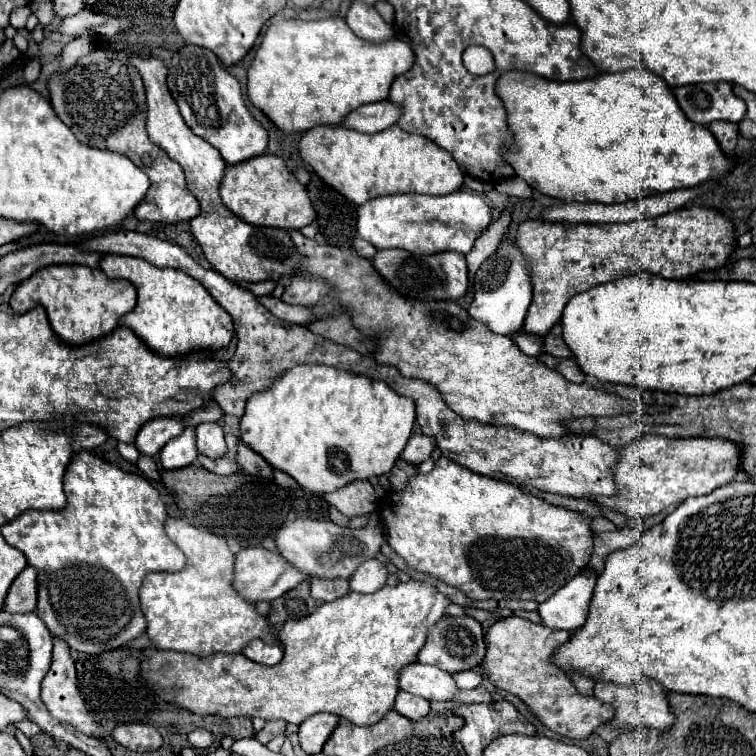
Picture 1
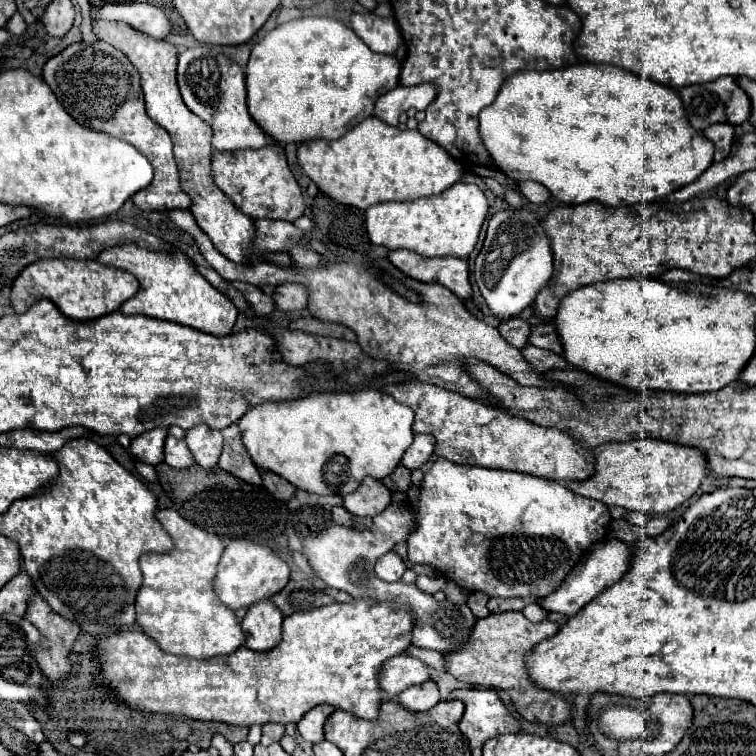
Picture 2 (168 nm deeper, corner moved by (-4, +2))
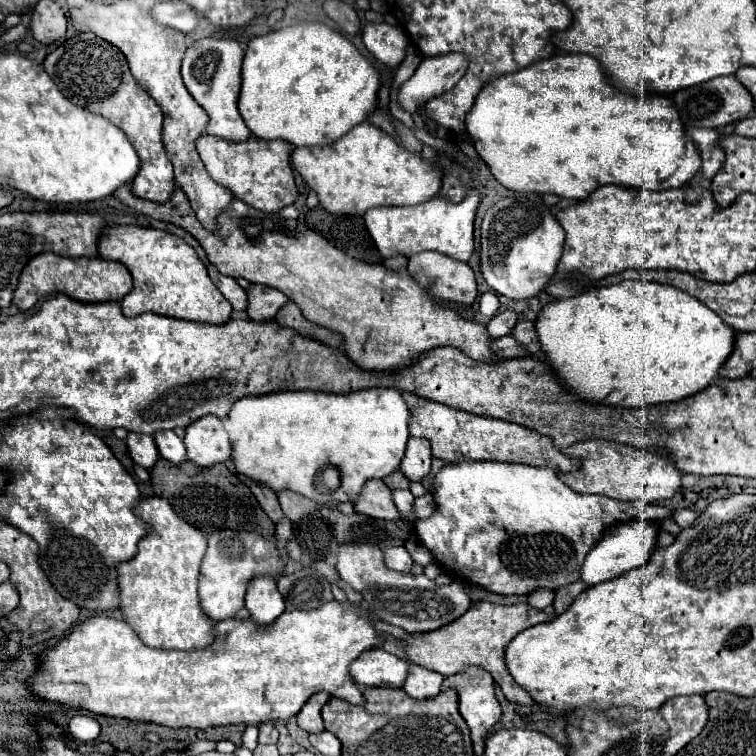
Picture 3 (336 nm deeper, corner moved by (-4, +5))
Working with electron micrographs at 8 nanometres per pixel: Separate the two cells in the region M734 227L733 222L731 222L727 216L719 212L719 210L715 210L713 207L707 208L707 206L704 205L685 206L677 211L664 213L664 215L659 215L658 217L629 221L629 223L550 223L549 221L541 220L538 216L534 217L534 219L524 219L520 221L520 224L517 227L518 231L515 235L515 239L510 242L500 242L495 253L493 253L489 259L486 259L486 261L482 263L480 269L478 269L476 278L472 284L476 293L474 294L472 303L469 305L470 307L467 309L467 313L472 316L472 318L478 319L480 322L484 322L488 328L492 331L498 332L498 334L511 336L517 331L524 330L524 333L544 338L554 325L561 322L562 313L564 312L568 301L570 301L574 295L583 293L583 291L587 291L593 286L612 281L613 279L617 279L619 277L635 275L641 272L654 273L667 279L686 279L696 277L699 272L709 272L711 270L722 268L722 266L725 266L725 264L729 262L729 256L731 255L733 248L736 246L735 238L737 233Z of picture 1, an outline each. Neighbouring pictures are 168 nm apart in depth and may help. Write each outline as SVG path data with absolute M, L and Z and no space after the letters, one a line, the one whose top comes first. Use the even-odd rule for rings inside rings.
M704 205L685 206L658 217L629 223L550 223L538 216L534 219L524 219L520 221L513 240L523 257L527 259L533 290L532 303L528 308L522 330L532 336L544 338L554 325L561 322L566 304L574 295L619 277L649 272L667 279L686 279L696 277L699 272L722 268L729 262L729 256L736 246L737 233L734 227L733 222L719 210Z
M500 242L495 253L486 259L473 281L474 299L467 313L484 322L492 331L511 336L522 330L528 308L532 303L533 290L527 259L523 257L515 242Z

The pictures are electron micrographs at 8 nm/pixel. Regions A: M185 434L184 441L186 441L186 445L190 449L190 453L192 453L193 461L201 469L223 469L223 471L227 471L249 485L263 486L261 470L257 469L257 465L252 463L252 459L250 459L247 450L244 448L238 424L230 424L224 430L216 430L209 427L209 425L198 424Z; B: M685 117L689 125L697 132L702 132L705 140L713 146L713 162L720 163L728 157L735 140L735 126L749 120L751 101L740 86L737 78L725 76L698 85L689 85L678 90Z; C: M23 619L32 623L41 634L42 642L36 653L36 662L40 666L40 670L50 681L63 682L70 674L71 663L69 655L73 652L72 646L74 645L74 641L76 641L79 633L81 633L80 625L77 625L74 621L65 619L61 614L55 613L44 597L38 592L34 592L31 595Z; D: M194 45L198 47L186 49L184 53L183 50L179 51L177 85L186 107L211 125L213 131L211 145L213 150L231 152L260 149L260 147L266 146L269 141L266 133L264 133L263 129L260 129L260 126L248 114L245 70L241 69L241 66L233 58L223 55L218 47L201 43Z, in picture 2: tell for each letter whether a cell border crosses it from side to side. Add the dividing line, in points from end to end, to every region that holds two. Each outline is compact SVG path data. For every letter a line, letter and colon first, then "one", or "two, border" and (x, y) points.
A: two, border (221, 430), (222, 449), (217, 467)
B: two, border (734, 126), (726, 123), (715, 123), (701, 131)
C: one
D: one

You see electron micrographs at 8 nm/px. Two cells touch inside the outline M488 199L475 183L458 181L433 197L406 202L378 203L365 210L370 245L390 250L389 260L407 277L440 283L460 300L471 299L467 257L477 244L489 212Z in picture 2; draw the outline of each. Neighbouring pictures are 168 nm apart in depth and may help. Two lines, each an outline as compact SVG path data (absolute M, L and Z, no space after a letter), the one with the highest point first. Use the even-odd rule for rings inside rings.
M458 181L433 197L423 197L406 202L378 203L365 210L365 226L370 245L384 246L388 250L408 249L423 257L456 257L467 259L477 244L478 235L489 212L488 199L475 183Z
M408 249L391 250L388 258L407 277L423 283L440 283L463 301L472 297L467 259L423 257Z

